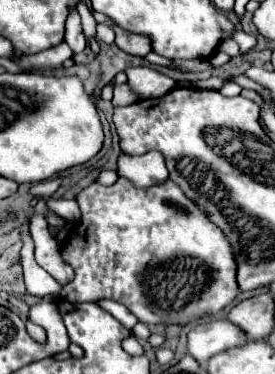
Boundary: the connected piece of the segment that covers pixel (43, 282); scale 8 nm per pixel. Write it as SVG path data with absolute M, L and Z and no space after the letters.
M27 225L21 229L23 235L23 249L21 249L21 265L23 265L23 273L25 273L25 285L27 285L27 293L37 295L37 297L57 297L61 295L61 285L43 269L37 265L35 257L33 257L33 239L29 235Z

